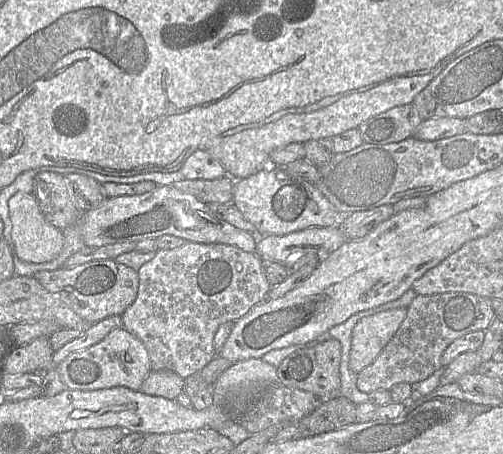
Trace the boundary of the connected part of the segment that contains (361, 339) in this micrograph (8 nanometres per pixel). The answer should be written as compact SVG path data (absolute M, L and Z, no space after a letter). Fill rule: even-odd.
M407 308L382 311L358 321L352 330L349 368L355 374L370 365L395 335Z

